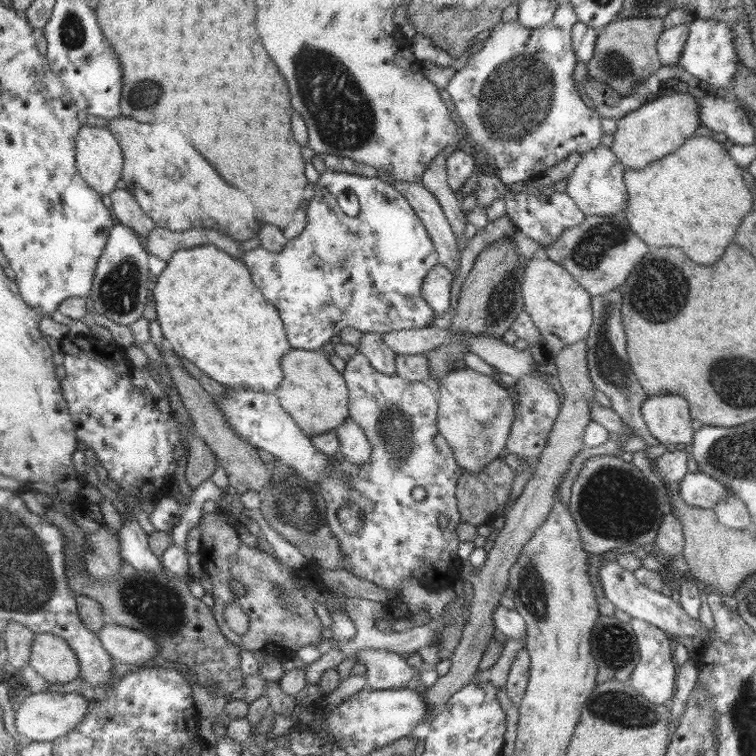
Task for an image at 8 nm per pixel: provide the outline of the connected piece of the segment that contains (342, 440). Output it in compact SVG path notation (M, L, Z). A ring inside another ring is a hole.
M346 418L334 431L339 442L339 453L349 463L360 466L369 461L372 445L358 424Z

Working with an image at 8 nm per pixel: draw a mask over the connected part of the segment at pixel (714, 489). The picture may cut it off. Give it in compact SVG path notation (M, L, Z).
M688 471L678 488L684 503L696 508L714 509L722 501L722 497L732 495L728 488L700 471Z

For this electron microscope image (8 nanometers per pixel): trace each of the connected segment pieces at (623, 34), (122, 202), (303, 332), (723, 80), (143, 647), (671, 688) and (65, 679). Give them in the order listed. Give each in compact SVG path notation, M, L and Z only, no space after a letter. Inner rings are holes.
M661 18L615 19L608 23L606 27L600 29L594 56L586 64L588 78L598 80L602 87L611 87L618 94L628 96L639 82L646 81L660 69L657 44L664 30Z
M114 189L110 194L112 212L118 222L129 226L142 239L157 224L142 210L136 199L126 189Z
M327 168L315 184L302 233L288 239L280 252L270 252L259 246L243 251L240 259L251 272L252 283L279 312L292 349L320 351L323 344L346 327L363 333L384 334L432 326L436 318L433 308L421 295L421 287L427 272L439 264L439 254L421 218L416 216L404 196L380 176L358 176ZM341 192L356 194L360 204L357 216L348 216L340 209L336 198Z
M697 18L689 24L688 40L677 65L702 82L731 90L734 76L742 64L734 47L734 38L730 24Z
M115 623L104 625L97 637L116 663L138 665L158 655L154 638Z
M632 618L629 622L633 633L636 635L640 660L636 668L632 671L630 683L632 688L639 692L644 698L652 700L654 704L664 704L666 700L672 698L675 692L675 682L677 675L677 665L673 658L675 640L673 640L659 627L644 620Z
M34 634L29 665L50 684L66 684L79 678L77 654L60 636Z

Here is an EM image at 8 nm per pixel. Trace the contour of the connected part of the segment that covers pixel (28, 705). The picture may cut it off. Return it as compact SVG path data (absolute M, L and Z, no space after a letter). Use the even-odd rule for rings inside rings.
M43 691L40 693L26 693L15 704L16 730L25 736L26 740L46 742L53 741L59 736L72 732L76 725L84 718L88 708L88 699L80 691L59 693Z

